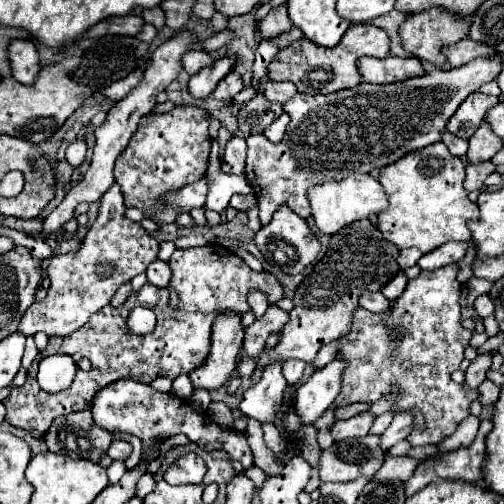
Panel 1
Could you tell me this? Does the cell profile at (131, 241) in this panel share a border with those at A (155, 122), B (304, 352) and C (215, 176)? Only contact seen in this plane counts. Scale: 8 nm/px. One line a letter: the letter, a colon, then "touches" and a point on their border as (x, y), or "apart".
A: touches (122, 194)
B: apart
C: apart

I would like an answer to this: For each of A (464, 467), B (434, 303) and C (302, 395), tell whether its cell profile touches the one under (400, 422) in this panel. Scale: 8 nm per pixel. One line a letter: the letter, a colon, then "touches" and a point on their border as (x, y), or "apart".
A: apart
B: touches (411, 415)
C: apart

